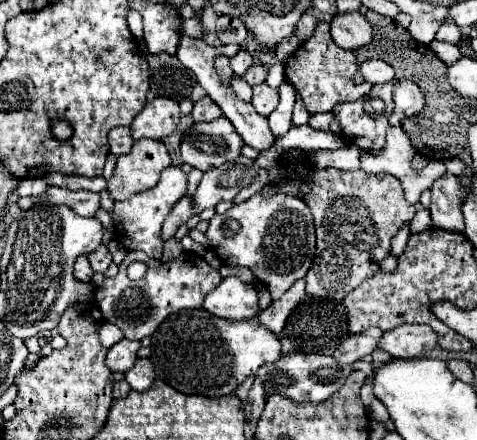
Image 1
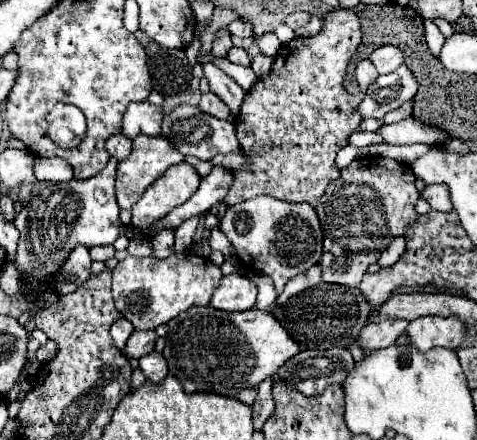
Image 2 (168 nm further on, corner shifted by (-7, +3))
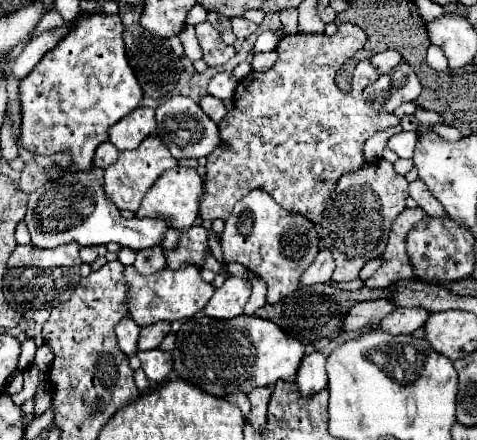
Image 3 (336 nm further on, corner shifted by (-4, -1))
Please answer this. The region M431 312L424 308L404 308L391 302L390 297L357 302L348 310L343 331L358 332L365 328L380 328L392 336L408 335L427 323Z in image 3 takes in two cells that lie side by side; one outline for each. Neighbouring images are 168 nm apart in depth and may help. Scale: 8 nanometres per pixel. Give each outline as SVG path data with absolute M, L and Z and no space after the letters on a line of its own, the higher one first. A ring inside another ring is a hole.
M390 297L357 302L348 310L343 322L343 331L358 332L365 328L375 329L384 316L395 311L399 304L391 302Z
M398 306L395 311L384 316L384 320L379 323L378 328L383 333L392 336L408 335L423 327L427 323L428 316L431 312L424 308L404 308Z

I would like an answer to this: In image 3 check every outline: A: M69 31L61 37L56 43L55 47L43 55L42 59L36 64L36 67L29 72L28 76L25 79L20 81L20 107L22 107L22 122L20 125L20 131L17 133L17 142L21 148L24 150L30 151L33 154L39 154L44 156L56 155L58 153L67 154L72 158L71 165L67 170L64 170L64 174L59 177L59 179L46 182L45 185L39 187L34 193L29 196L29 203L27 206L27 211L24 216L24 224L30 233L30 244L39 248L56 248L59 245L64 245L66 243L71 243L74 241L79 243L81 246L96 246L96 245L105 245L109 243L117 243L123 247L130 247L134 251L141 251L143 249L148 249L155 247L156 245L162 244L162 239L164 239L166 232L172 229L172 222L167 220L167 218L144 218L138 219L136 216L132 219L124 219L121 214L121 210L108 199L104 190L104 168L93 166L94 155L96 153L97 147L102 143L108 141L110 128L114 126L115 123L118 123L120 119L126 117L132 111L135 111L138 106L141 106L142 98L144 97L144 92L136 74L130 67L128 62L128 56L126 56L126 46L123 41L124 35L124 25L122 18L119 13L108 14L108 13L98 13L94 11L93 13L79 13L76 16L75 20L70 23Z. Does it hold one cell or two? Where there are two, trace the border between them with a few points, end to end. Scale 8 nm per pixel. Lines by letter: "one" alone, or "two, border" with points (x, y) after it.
A: two, border (93, 168), (82, 171), (68, 170)

